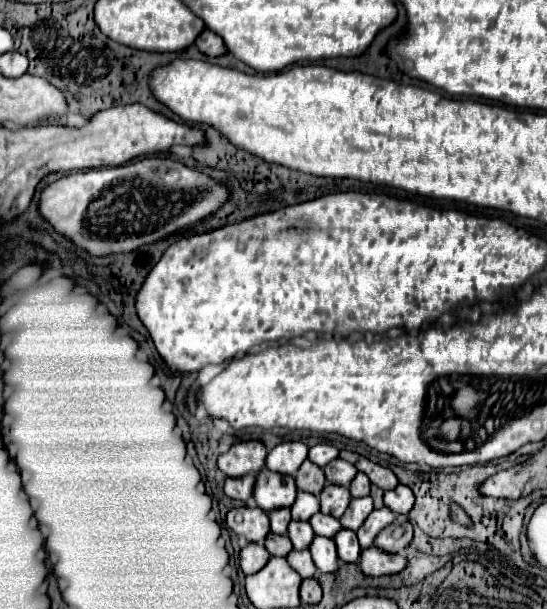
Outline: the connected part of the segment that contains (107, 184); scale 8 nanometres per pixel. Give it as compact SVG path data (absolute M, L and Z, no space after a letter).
M142 158L114 168L74 172L40 192L38 212L56 232L92 256L128 254L184 226L212 216L230 198L230 188L172 158Z

